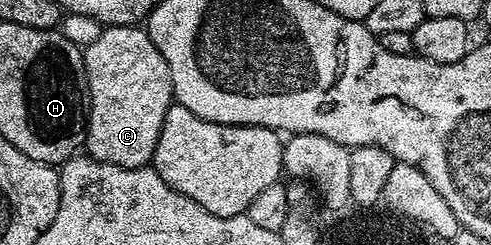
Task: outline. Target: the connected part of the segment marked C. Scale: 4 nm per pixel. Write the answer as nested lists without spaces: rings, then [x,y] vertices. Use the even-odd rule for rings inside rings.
[[[109,25],[83,50],[88,78],[86,153],[95,161],[127,169],[143,169],[151,162],[162,135],[166,111],[174,104],[170,67],[154,47],[147,28]]]

